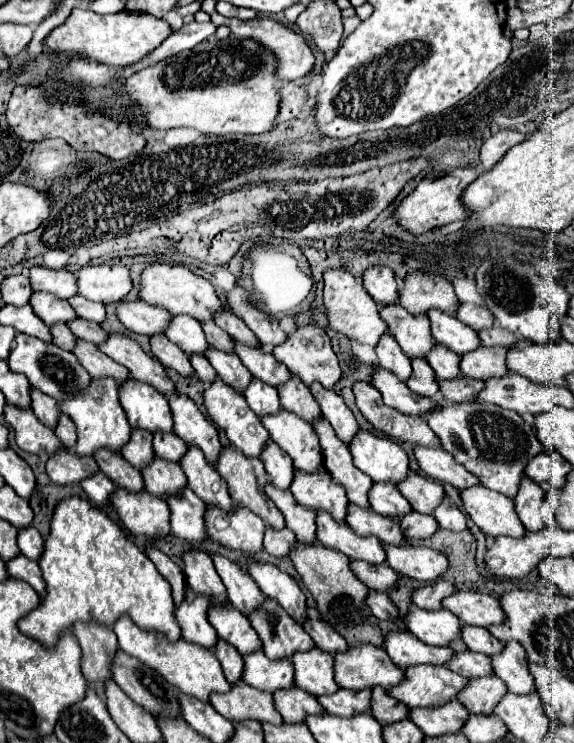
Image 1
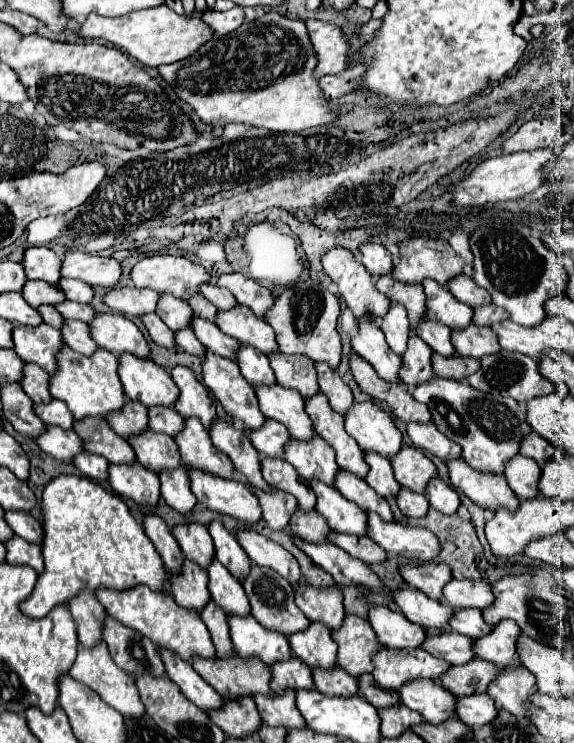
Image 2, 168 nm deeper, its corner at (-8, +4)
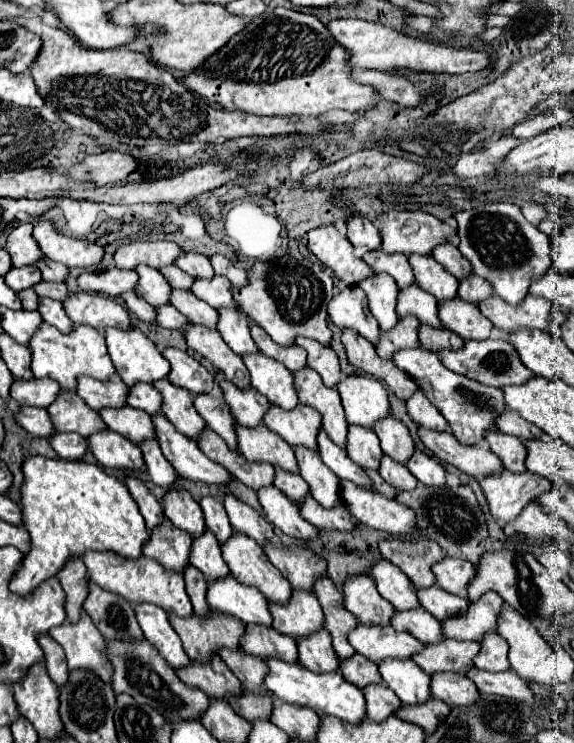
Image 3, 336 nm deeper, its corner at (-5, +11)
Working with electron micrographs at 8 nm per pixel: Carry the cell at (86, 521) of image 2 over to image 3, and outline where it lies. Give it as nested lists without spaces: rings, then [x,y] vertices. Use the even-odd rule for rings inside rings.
[[[27,457],[23,463],[25,485],[21,487],[21,509],[23,509],[23,527],[31,535],[31,551],[23,557],[21,571],[11,579],[9,589],[21,597],[33,593],[43,581],[55,577],[61,567],[67,565],[73,557],[83,557],[87,551],[113,551],[125,559],[139,559],[143,545],[149,541],[149,529],[131,499],[127,487],[107,475],[99,465],[85,461],[63,461],[63,459],[45,459],[45,457]]]

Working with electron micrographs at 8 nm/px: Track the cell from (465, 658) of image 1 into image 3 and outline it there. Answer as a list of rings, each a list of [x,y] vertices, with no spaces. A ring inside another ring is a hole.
[[[421,607],[413,611],[397,611],[391,619],[391,625],[397,631],[411,633],[423,643],[441,643],[445,639],[445,635],[441,633],[441,623]]]

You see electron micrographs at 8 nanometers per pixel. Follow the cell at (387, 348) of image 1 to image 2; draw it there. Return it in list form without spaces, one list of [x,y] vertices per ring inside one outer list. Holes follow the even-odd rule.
[[[392,302],[388,312],[382,318],[382,326],[380,328],[382,328],[384,336],[386,336],[388,346],[398,356],[404,354],[404,348],[406,348],[406,342],[408,342],[408,336],[410,336],[408,324],[410,322],[408,322],[408,314],[406,314],[404,306],[398,304],[398,302]]]

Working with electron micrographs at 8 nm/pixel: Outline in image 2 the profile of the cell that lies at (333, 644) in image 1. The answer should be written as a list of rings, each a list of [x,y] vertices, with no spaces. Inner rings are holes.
[[[298,582],[294,586],[294,592],[296,592],[296,606],[300,606],[300,610],[306,614],[308,620],[322,622],[330,630],[342,624],[344,606],[340,586],[314,588],[306,582]]]

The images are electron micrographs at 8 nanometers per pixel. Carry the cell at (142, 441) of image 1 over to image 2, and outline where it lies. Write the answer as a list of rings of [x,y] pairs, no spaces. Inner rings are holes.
[[[128,400],[124,404],[124,408],[110,412],[106,416],[106,422],[110,424],[110,428],[116,434],[120,434],[122,438],[128,438],[128,436],[140,434],[148,428],[148,410],[144,408],[144,404]]]

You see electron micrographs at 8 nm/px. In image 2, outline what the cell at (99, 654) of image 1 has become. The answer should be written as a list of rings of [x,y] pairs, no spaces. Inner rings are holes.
[[[90,588],[82,590],[74,598],[68,600],[72,618],[76,622],[78,640],[82,646],[94,646],[102,640],[102,622],[106,618],[104,606],[96,600]]]

